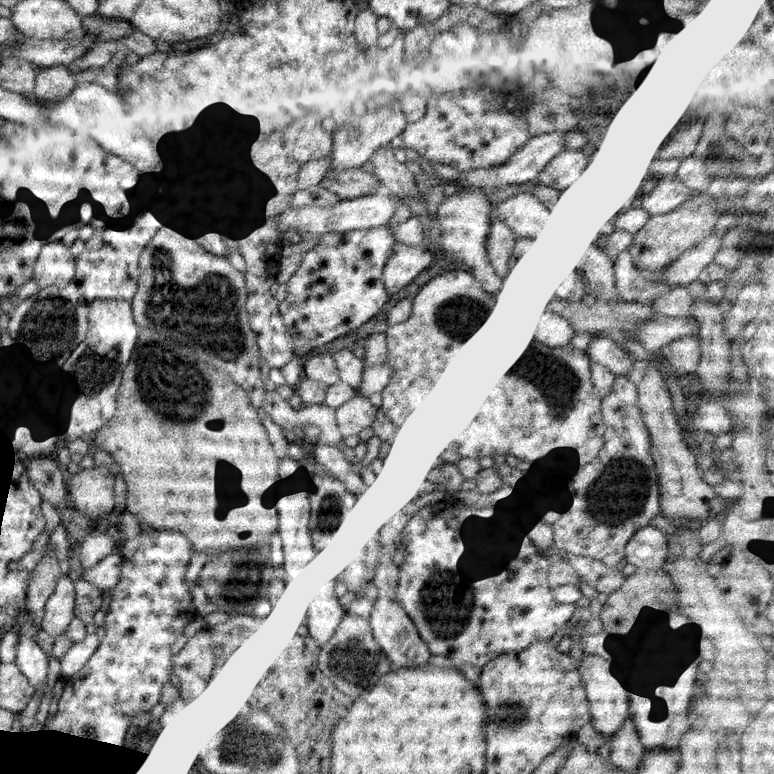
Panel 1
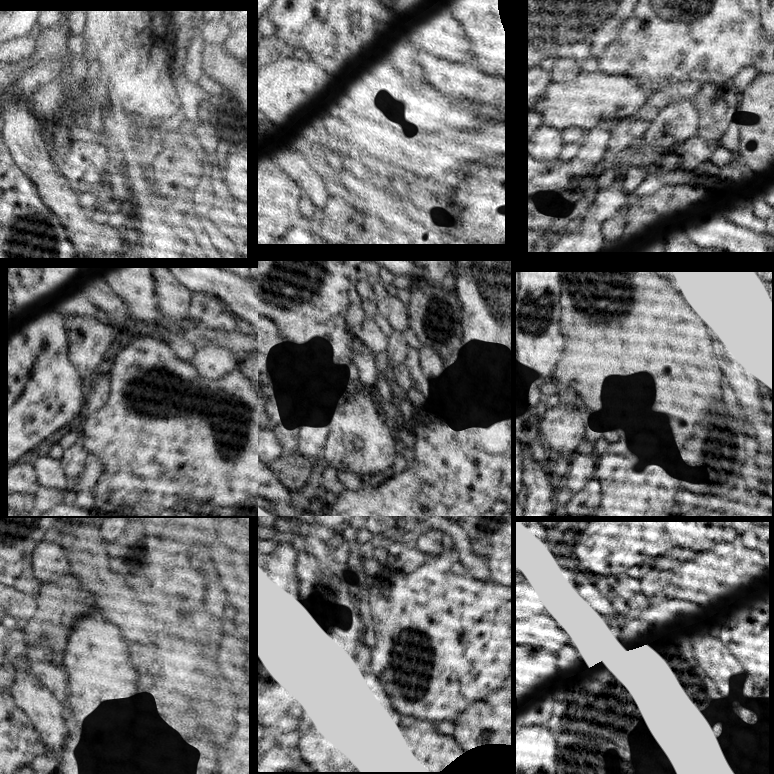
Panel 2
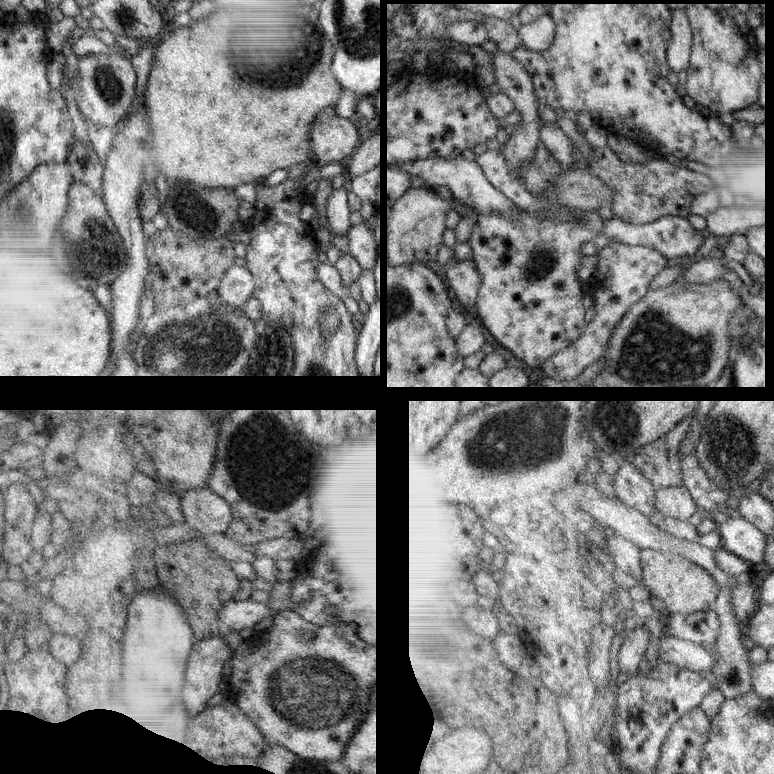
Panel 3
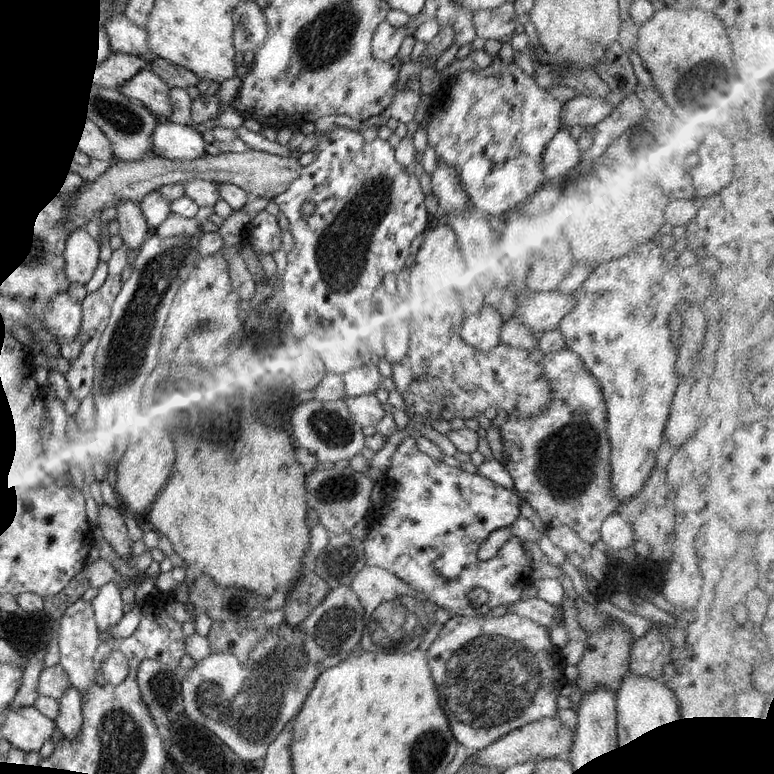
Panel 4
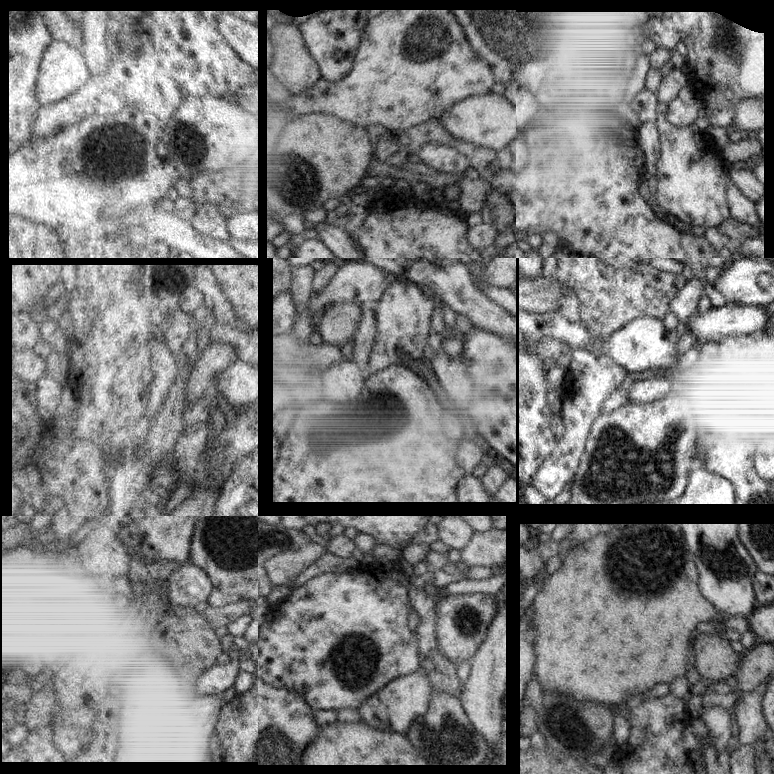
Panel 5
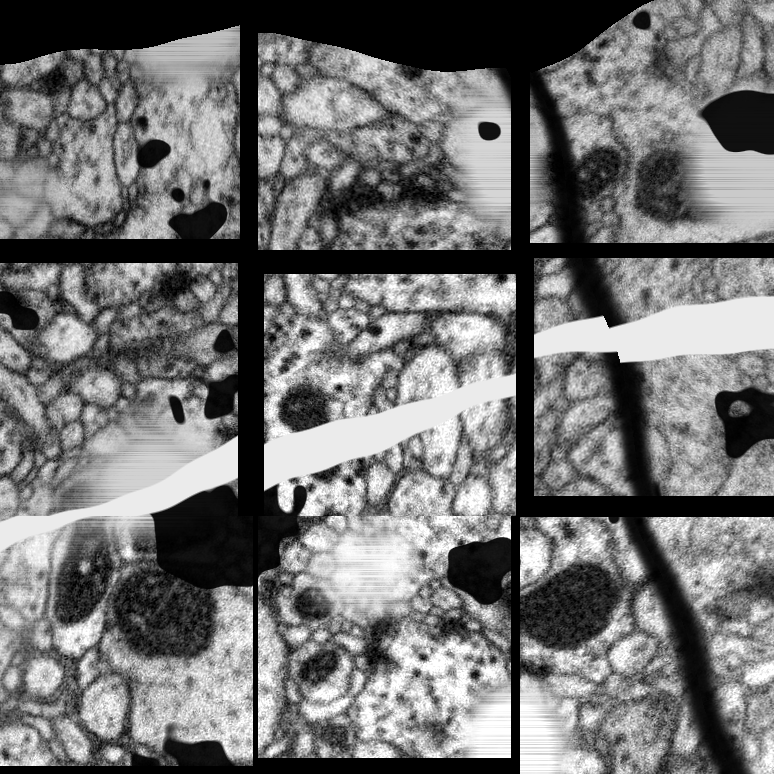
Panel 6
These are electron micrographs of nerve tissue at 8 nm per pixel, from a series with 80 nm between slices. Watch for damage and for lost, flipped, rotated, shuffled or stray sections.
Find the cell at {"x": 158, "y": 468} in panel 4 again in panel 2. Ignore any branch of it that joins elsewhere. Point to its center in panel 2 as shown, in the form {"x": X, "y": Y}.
{"x": 564, "y": 427}

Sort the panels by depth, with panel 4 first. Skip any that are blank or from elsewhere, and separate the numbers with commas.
4, 6, 3, 5, 1, 2

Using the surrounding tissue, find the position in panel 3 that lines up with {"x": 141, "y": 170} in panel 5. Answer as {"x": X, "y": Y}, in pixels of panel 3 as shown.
{"x": 560, "y": 444}

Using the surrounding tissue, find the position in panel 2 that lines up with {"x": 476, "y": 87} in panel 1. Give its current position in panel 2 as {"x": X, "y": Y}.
{"x": 678, "y": 181}

